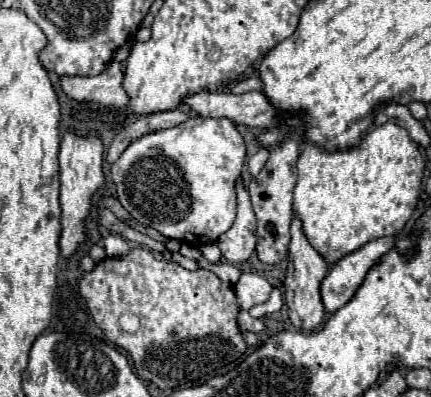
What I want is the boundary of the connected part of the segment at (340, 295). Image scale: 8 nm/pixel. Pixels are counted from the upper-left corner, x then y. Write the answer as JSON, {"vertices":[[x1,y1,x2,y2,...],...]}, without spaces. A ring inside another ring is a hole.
{"vertices":[[413,235,403,237,403,239,395,239,395,237,375,239,375,241,367,243,367,245,363,245,361,249,357,249,357,251,345,255,341,261,329,265,329,271,327,271,325,279,321,281,321,301,323,301,323,305,325,305,325,311,327,311,327,313,335,313,339,307,343,307,343,305,353,297,353,293,357,291,357,287,363,283,367,271,377,263,377,259,379,259,383,253,387,253,387,251,393,249,393,247,399,249,399,251,411,249,411,247,413,247]]}

